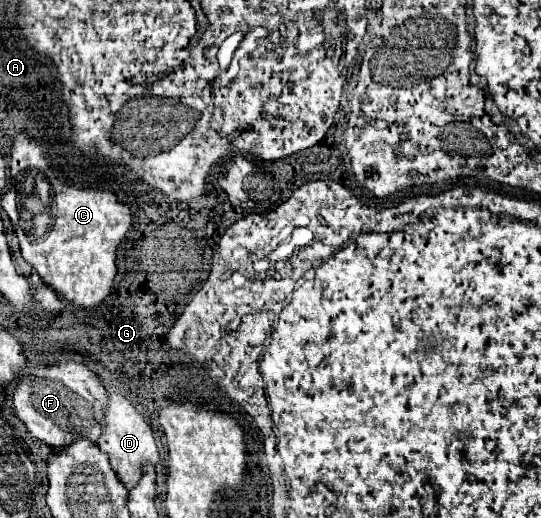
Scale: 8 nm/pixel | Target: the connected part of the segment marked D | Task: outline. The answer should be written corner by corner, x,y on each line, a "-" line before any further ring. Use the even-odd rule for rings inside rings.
101,378
101,384
105,386
105,392
109,396
109,402
107,402
107,408
105,408
103,432
99,436
97,446
103,452
109,454
109,462
111,462
113,470
117,472
119,480
127,488
133,488
139,482
139,478
141,478
141,466
145,462
157,462
159,460
157,444
155,444
155,438
153,438
153,430
143,420
143,416
137,412
137,408
115,386
109,386
103,378

